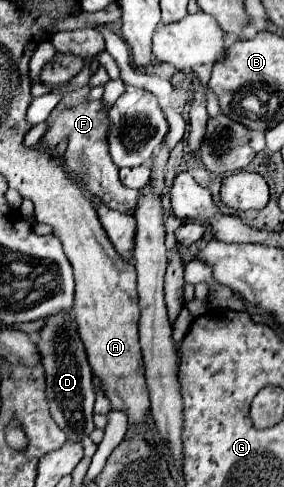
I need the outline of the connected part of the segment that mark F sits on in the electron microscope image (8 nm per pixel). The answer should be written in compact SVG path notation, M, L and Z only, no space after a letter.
M80 87L76 91L68 91L58 107L50 113L50 129L40 141L46 149L56 147L64 137L68 139L68 149L64 153L64 163L70 173L82 175L84 173L84 187L98 195L110 209L116 209L126 215L134 215L134 209L138 205L138 191L128 189L118 179L118 167L112 163L112 157L108 153L108 109L102 107L102 101L88 101L90 87Z

